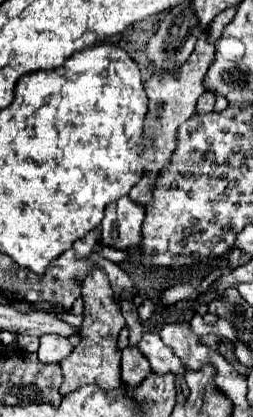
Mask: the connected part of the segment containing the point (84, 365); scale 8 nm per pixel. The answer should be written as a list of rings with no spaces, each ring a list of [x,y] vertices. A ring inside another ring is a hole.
[[[94,267],[82,281],[82,301],[84,301],[84,323],[80,329],[80,343],[74,347],[70,357],[60,363],[64,373],[64,383],[60,387],[62,395],[80,389],[82,385],[96,383],[102,389],[116,389],[120,385],[120,349],[116,347],[118,333],[126,325],[120,305],[114,299],[108,275],[102,267]]]

